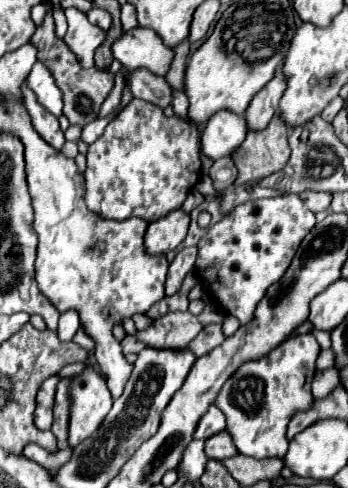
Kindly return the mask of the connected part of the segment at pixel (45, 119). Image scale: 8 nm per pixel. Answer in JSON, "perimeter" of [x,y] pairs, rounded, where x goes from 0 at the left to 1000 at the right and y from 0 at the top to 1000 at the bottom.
{"perimeter":[[[78,164],[60,176],[60,184],[69,189],[69,213],[75,213],[75,225],[80,225],[86,242],[92,242],[98,266],[103,266],[103,270],[115,275],[115,283],[126,283],[144,299],[155,299],[161,307],[172,307],[190,287],[184,287],[184,270],[172,266],[167,242],[161,242],[155,234],[144,234],[126,217],[109,213],[103,193],[80,178]]]}

